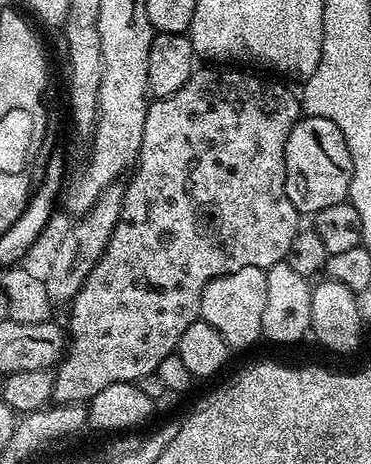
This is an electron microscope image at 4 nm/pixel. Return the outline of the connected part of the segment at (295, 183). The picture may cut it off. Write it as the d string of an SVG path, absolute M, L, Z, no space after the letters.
M301 116L290 131L290 139L286 139L286 195L290 195L290 203L302 215L315 215L326 207L334 207L334 203L349 200L348 192L352 182L352 160L350 147L346 147L346 139L342 131L330 119Z

